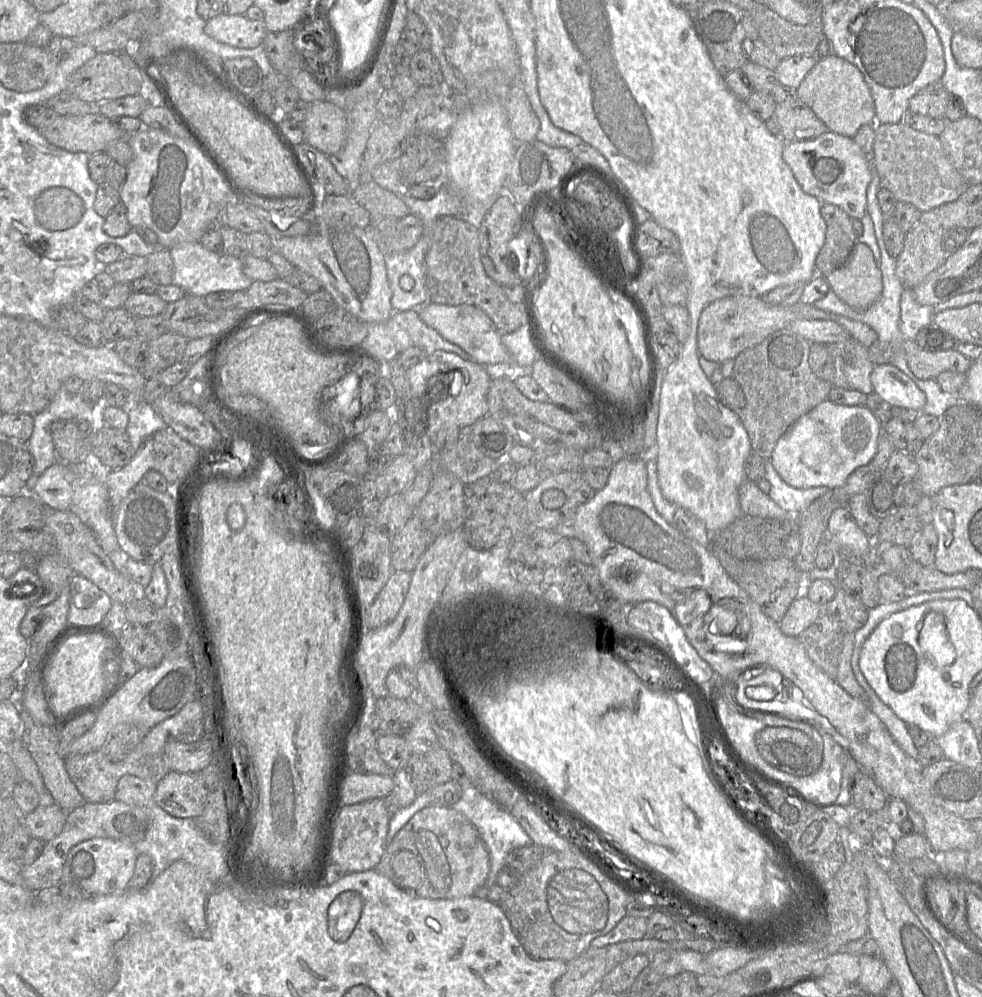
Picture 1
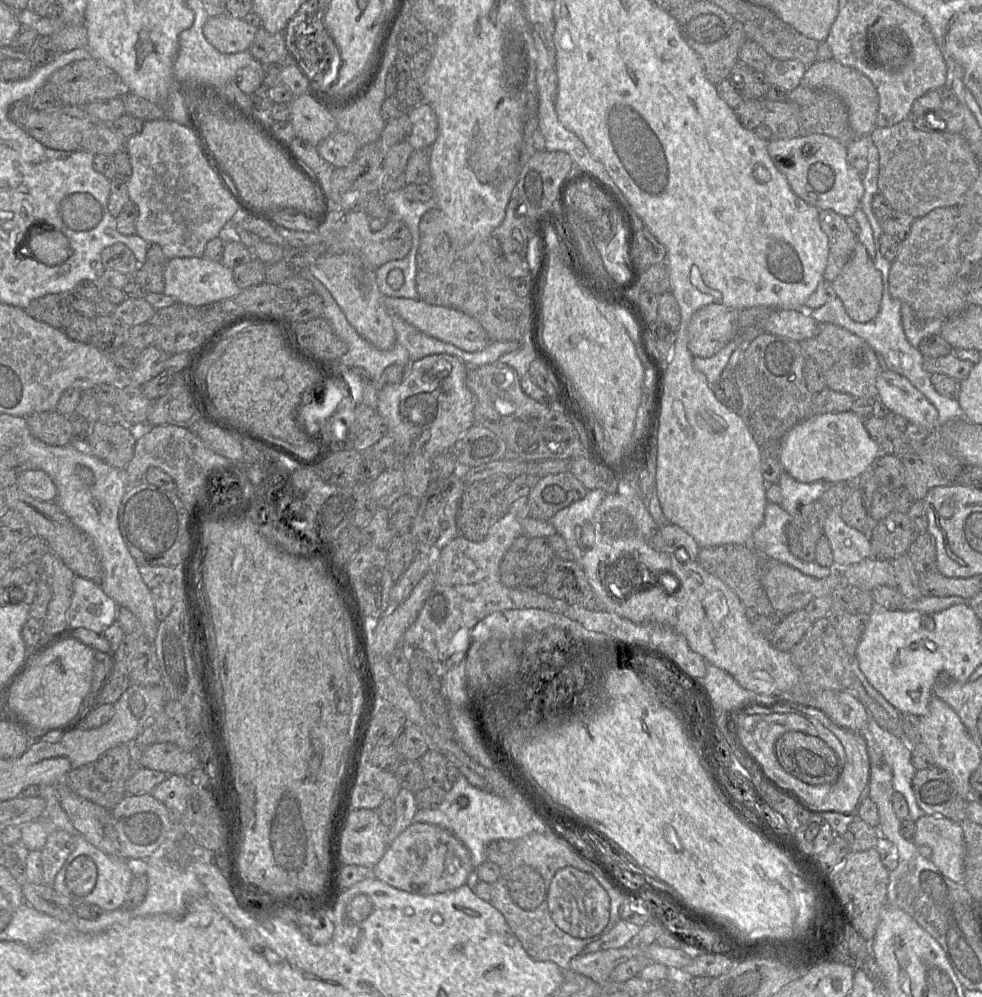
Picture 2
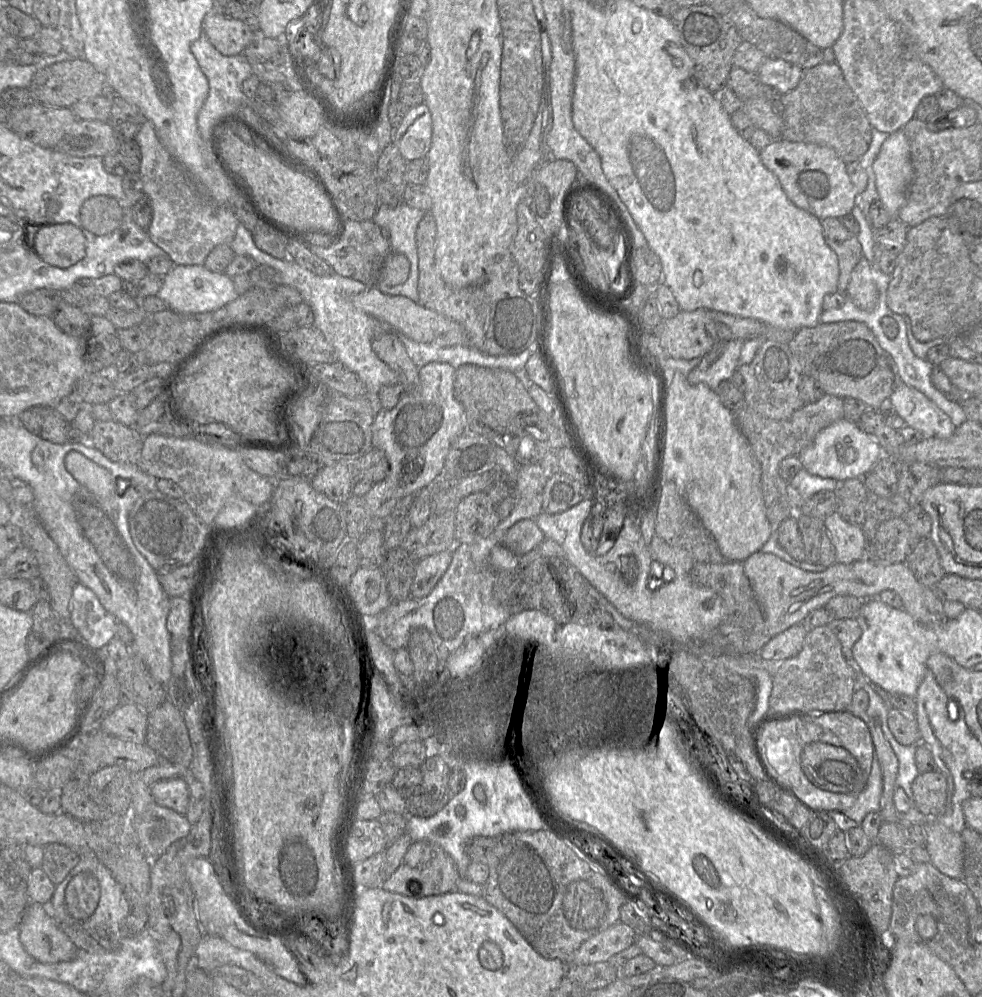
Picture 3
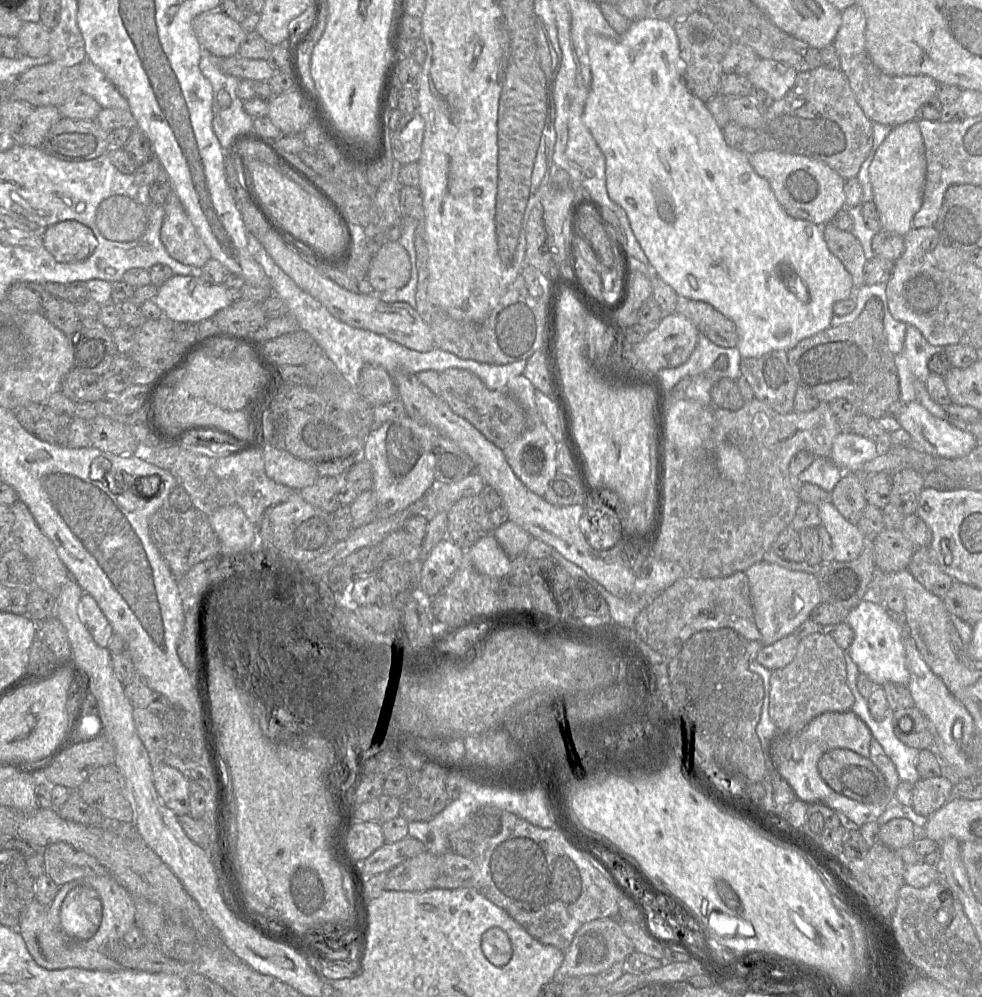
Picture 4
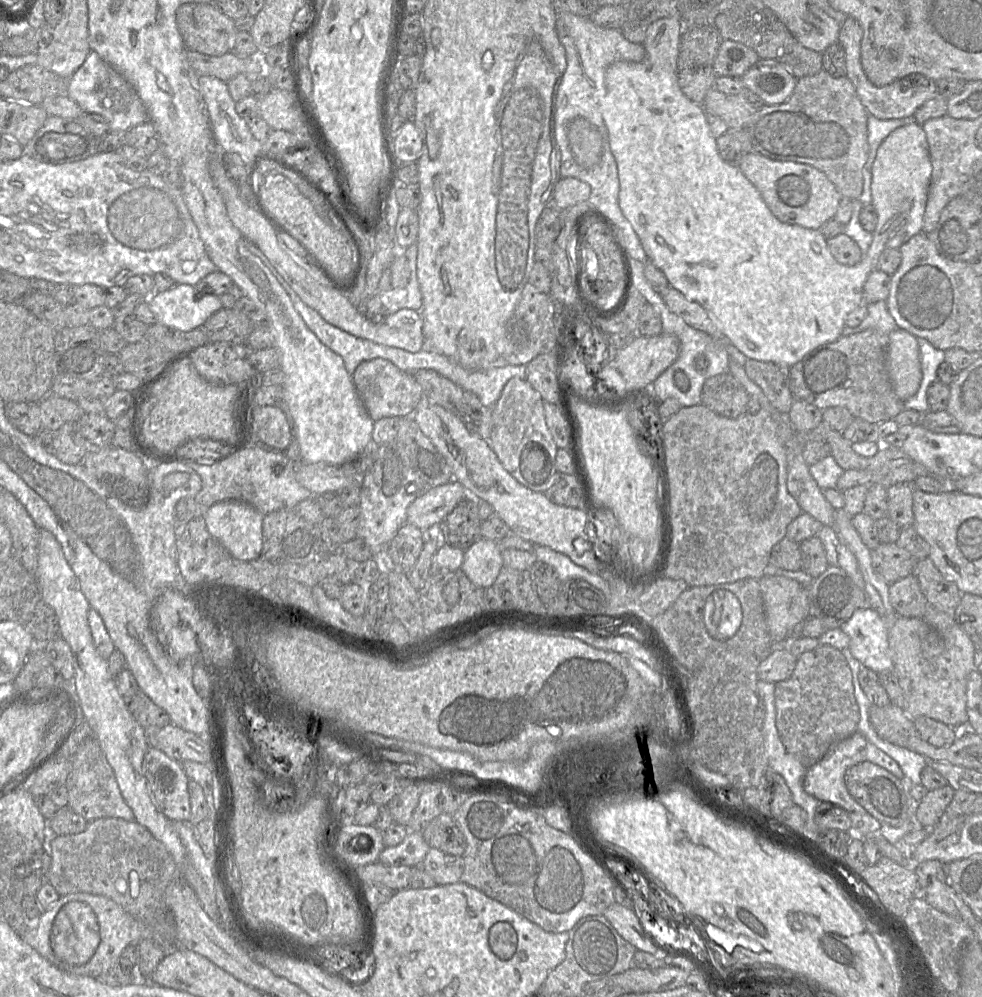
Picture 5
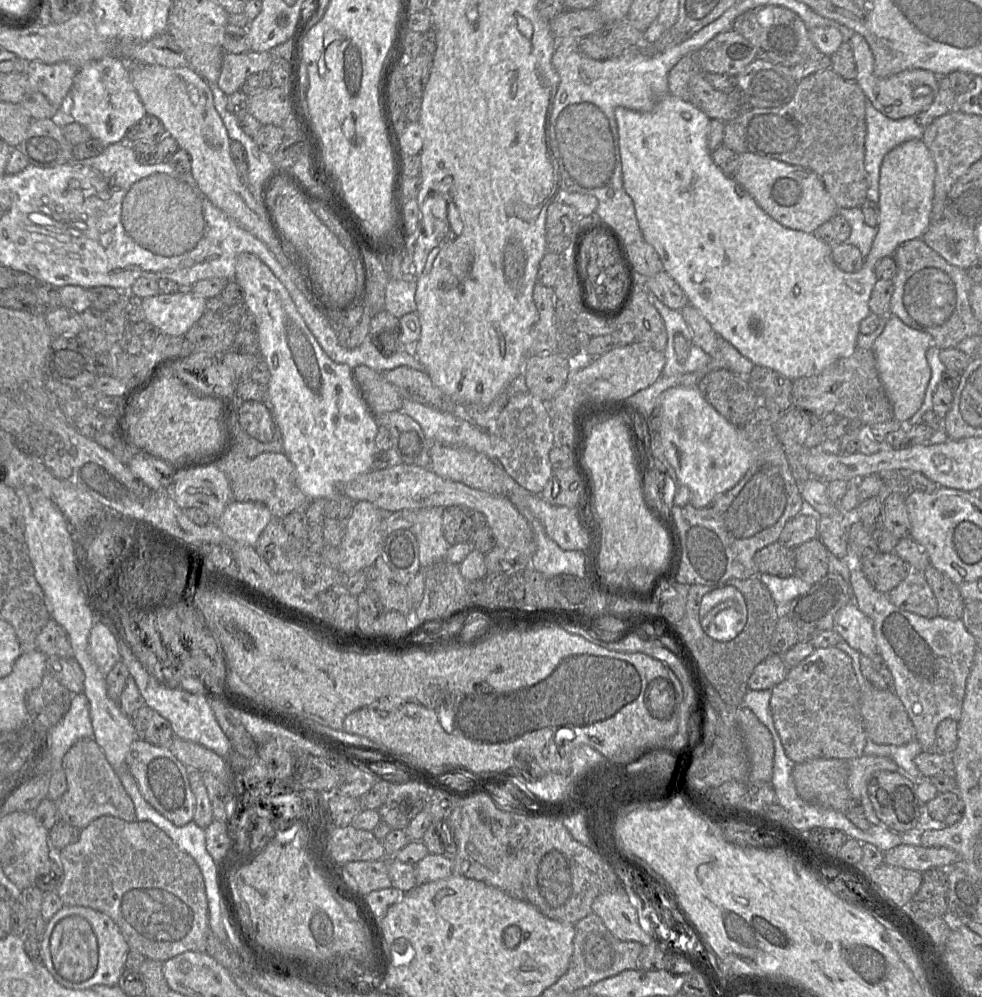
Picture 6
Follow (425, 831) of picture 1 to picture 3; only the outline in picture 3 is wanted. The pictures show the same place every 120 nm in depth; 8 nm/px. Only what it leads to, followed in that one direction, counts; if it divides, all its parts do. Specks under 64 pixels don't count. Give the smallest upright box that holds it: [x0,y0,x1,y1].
[382,841,460,898]

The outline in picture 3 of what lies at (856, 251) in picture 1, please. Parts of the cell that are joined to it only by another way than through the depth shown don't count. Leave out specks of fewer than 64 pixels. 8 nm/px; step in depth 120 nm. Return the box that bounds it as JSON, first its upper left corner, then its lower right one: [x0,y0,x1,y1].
[846,257,879,311]

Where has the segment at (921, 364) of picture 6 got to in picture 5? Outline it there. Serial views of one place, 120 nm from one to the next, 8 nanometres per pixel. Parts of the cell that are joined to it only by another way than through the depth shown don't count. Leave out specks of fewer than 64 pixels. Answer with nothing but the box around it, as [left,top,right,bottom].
[886,329,923,402]

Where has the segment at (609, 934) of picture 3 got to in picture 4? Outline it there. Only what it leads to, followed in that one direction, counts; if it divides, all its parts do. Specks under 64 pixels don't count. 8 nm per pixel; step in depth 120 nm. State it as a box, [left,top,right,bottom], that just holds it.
[552,918,635,981]

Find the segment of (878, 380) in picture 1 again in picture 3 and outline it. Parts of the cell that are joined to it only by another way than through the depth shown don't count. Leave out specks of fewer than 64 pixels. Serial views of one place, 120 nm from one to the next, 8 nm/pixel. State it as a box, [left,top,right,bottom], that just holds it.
[889,383,956,439]

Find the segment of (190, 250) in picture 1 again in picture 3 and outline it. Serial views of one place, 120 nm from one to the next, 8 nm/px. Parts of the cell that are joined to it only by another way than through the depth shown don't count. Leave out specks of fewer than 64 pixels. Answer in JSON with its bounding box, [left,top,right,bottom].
[157,265,239,313]

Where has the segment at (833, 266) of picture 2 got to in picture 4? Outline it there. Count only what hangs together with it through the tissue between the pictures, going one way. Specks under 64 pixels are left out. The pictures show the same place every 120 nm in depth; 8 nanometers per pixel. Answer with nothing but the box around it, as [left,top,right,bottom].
[822,223,867,301]

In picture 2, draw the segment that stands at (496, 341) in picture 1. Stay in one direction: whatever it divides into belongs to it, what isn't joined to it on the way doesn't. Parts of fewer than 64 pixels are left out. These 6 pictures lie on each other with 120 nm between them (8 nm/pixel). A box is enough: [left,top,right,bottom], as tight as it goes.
[382,296,490,352]

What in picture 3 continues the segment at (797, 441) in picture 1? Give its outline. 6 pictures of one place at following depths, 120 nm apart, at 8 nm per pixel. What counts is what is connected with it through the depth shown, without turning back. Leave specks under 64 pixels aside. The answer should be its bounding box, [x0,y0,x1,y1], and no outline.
[798,418,883,482]

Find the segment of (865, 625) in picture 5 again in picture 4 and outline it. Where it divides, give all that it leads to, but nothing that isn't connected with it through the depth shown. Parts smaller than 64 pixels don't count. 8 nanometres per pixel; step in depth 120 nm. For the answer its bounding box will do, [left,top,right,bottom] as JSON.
[846,597,910,686]

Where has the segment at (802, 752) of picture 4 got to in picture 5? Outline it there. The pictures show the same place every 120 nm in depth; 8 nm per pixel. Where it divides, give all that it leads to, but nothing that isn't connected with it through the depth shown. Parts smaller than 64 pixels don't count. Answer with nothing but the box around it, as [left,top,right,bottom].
[803,731,904,814]

